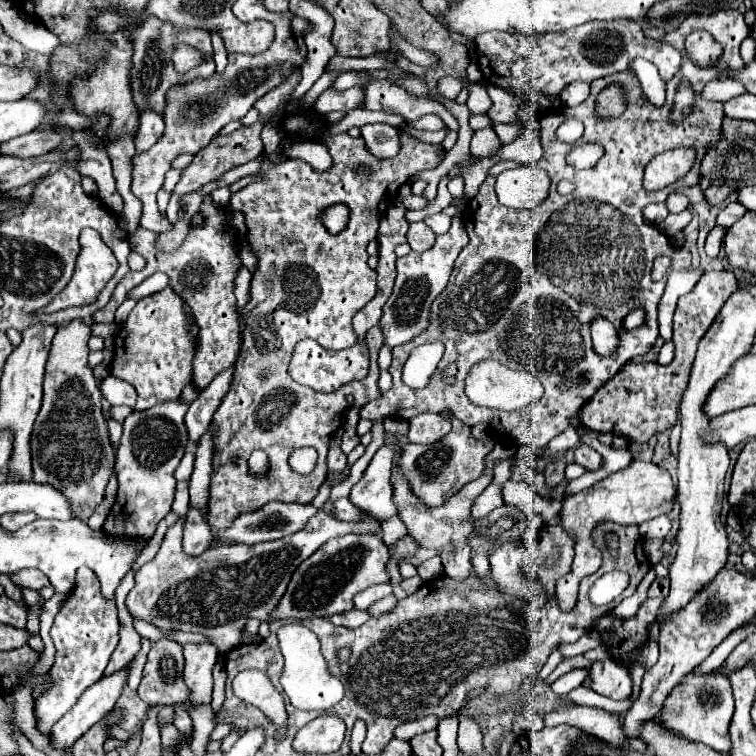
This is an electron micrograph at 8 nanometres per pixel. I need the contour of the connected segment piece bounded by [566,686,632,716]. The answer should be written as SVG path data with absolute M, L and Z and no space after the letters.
M584 686L574 688L566 698L568 698L572 704L602 708L602 710L606 710L606 712L614 712L614 714L620 714L620 716L624 716L626 710L630 710L630 706L632 706L630 698L626 698L626 702L618 702L618 700L612 700L612 698L608 698L608 696L602 696L602 694L590 690L590 688L584 688Z

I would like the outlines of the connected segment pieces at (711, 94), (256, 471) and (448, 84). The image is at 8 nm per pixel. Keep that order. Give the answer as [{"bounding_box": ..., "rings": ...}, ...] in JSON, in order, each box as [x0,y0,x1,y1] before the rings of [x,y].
[{"bounding_box":[704,78,746,100],"rings":[[[726,78],[726,80],[716,80],[716,82],[710,82],[704,90],[704,98],[712,98],[712,100],[730,100],[738,94],[744,94],[746,88],[742,86],[742,82],[736,82],[732,78]]]},{"bounding_box":[248,450,268,476],"rings":[[[256,450],[256,452],[252,452],[248,464],[250,464],[250,472],[252,472],[254,476],[260,476],[260,474],[264,474],[266,468],[268,468],[268,458],[266,458],[266,454],[264,454],[262,450]]]},{"bounding_box":[438,76,462,100],"rings":[[[444,76],[438,80],[438,92],[444,98],[454,100],[458,96],[458,92],[462,90],[462,80],[460,78],[452,78],[452,76]]]}]

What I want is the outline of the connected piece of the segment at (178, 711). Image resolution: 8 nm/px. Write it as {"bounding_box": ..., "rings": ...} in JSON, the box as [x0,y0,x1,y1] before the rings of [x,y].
{"bounding_box":[173,706,193,738],"rings":[[[173,706],[174,708],[174,722],[173,724],[180,730],[180,732],[188,738],[192,738],[193,736],[193,724],[192,720],[187,714],[186,710],[182,708],[182,706]]]}

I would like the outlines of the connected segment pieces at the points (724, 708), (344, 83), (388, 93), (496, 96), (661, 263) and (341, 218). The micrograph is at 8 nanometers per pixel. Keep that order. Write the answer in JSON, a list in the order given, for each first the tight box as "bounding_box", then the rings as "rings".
[{"bounding_box":[658,674,734,752],"rings":[[[688,674],[684,680],[684,684],[676,686],[666,702],[662,712],[658,714],[658,720],[672,728],[674,732],[680,732],[682,736],[694,740],[694,742],[702,742],[710,748],[714,748],[716,752],[728,752],[730,750],[730,714],[734,712],[734,698],[732,698],[732,690],[730,690],[730,680],[722,674],[704,674],[704,676],[692,676]]]},{"bounding_box":[334,72,366,90],"rings":[[[344,72],[334,82],[334,88],[336,90],[346,90],[350,86],[364,86],[364,84],[366,84],[366,78],[358,78],[358,72]]]},{"bounding_box":[362,82,460,132],"rings":[[[370,82],[370,84],[366,84],[362,108],[402,114],[406,118],[406,122],[412,122],[424,114],[438,114],[454,132],[458,132],[460,128],[456,118],[442,104],[428,100],[428,98],[414,98],[406,90],[398,88],[392,82]]]},{"bounding_box":[488,86,526,124],"rings":[[[488,86],[488,94],[492,98],[492,108],[488,110],[488,116],[494,120],[494,124],[516,122],[518,106],[522,102],[526,102],[526,98],[518,98],[514,94],[508,94],[502,88],[496,88],[496,86]]]},{"bounding_box":[652,256,672,280],"rings":[[[658,256],[652,266],[652,280],[660,280],[670,270],[670,264],[672,264],[672,260],[668,256]]]},{"bounding_box":[318,204,348,234],"rings":[[[334,204],[334,206],[328,206],[320,212],[318,220],[322,222],[322,226],[330,232],[330,234],[338,234],[346,228],[348,224],[348,208],[344,204]]]}]

